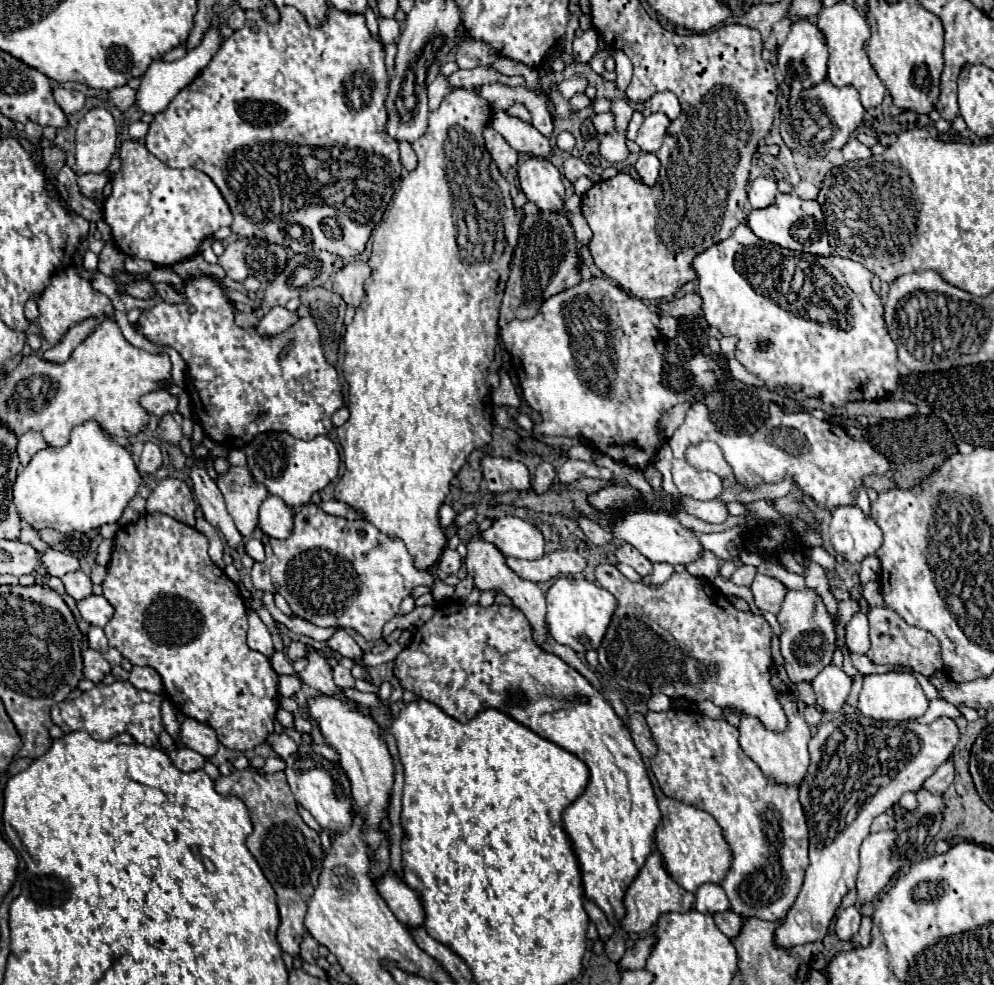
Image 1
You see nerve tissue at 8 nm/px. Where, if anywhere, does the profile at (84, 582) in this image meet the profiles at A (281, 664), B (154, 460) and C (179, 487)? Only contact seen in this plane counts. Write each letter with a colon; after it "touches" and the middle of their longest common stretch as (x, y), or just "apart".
A: apart
B: apart
C: apart

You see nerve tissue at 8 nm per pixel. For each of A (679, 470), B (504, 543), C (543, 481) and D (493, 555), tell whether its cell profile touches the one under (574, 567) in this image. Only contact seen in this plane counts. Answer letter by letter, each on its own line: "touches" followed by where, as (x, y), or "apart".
A: apart
B: touches (523, 558)
C: apart
D: touches (516, 573)

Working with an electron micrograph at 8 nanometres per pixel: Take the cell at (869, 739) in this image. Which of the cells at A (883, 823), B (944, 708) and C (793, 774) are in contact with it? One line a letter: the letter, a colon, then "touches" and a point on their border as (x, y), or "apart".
A: touches (873, 820)
B: touches (936, 719)
C: touches (809, 757)

